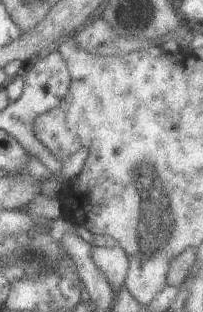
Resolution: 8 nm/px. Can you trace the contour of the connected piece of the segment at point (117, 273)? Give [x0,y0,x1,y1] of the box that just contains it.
[89,246,127,290]

